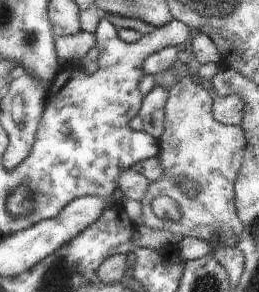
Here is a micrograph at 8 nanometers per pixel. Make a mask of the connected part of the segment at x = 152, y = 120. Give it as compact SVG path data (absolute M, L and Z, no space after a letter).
M155 86L144 95L139 113L129 121L129 126L159 140L164 132L164 107L167 98L167 89L163 86Z

